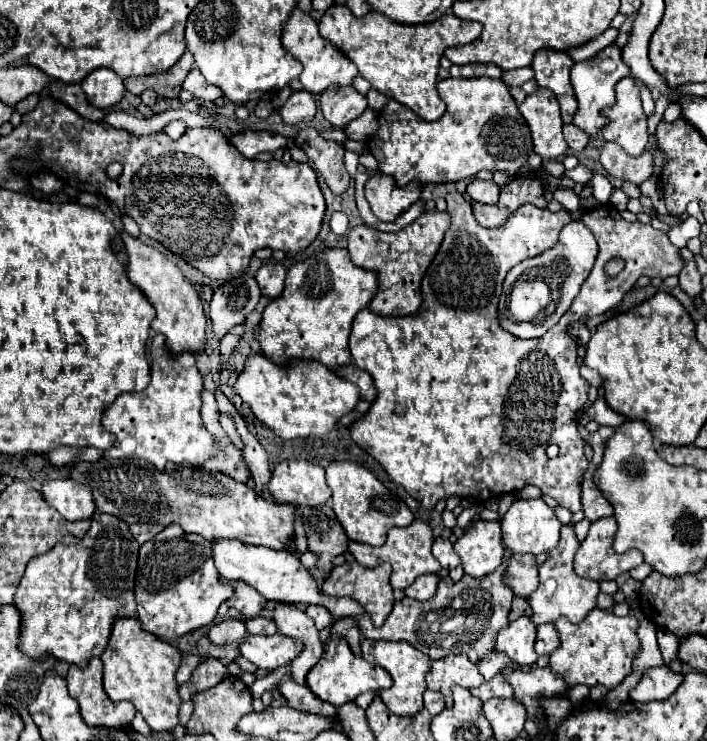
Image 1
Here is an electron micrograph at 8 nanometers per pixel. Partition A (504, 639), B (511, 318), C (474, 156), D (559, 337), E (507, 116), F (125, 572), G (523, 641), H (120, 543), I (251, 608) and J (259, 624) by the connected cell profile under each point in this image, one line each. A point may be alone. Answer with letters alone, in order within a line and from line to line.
A G
B
C E
D
F H
I
J

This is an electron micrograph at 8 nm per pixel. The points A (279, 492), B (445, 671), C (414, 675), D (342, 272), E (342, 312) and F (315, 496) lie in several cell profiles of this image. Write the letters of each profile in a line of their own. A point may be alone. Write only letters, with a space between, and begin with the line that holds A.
A F
B
C
D E

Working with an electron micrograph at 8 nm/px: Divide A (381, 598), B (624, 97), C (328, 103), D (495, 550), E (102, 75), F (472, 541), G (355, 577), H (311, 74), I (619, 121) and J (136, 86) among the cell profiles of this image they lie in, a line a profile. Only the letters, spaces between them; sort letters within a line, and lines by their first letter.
A G
B I
C
D F
E
H
J

